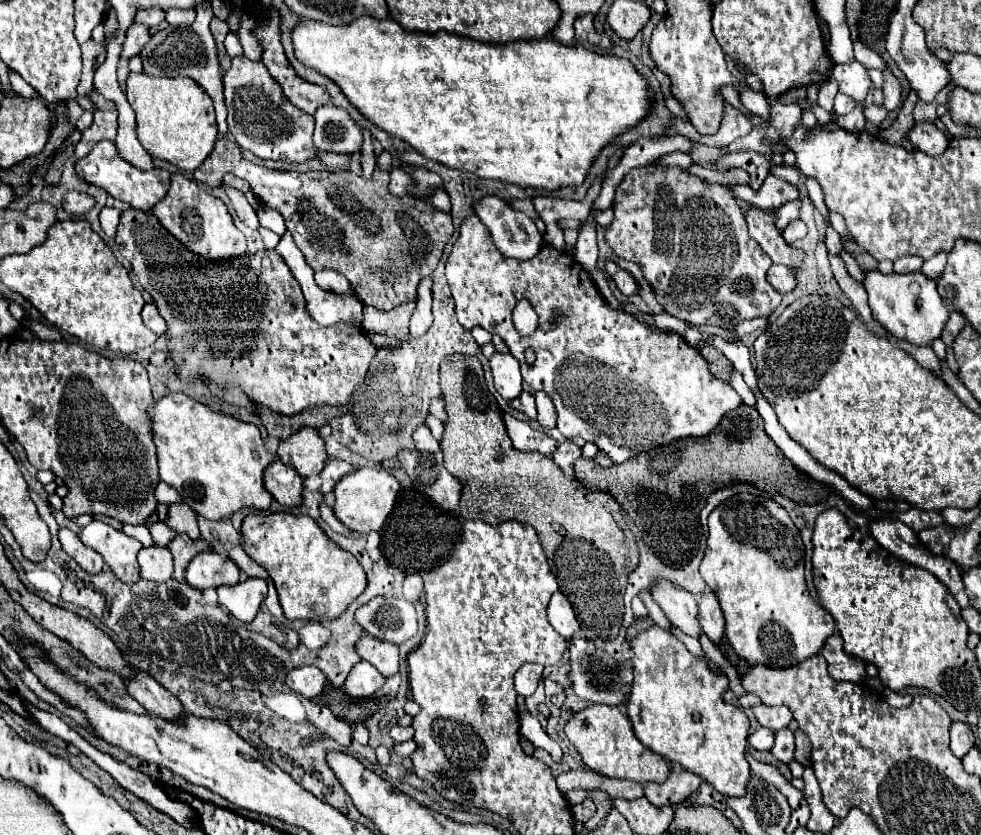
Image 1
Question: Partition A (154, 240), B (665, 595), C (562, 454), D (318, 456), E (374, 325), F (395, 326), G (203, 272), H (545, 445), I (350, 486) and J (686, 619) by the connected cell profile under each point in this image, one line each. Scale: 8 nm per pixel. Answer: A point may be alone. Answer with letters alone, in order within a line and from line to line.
A G
B J
C
D
E F
H
I

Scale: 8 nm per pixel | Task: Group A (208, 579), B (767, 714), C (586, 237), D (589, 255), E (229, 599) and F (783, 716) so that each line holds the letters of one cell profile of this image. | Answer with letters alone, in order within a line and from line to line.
A
B F
C D
E

